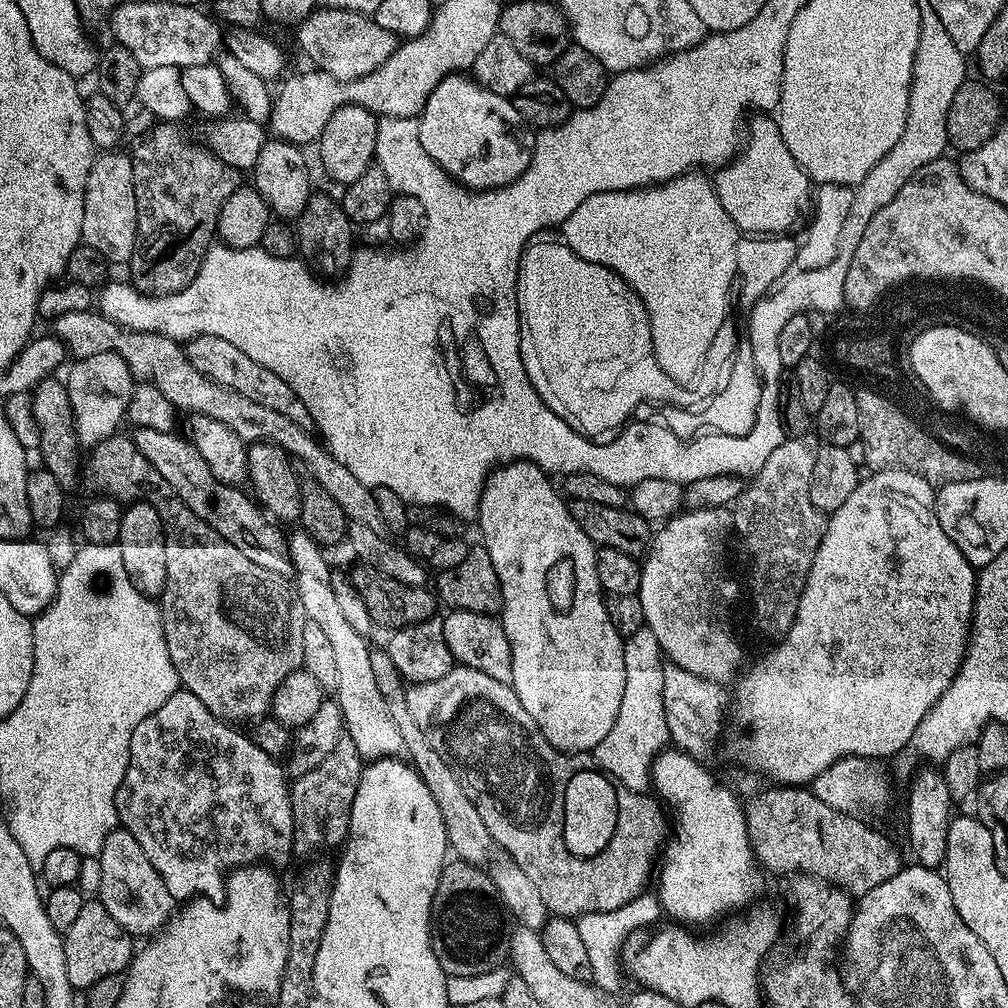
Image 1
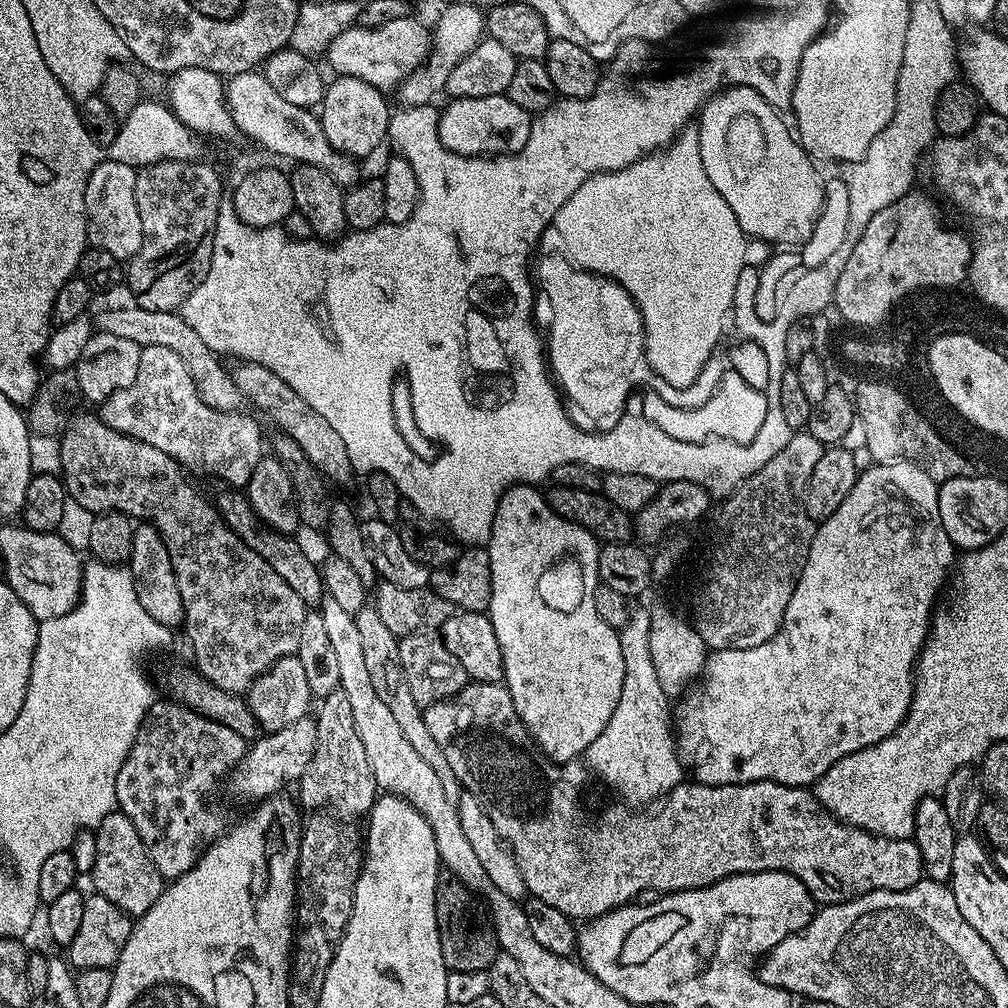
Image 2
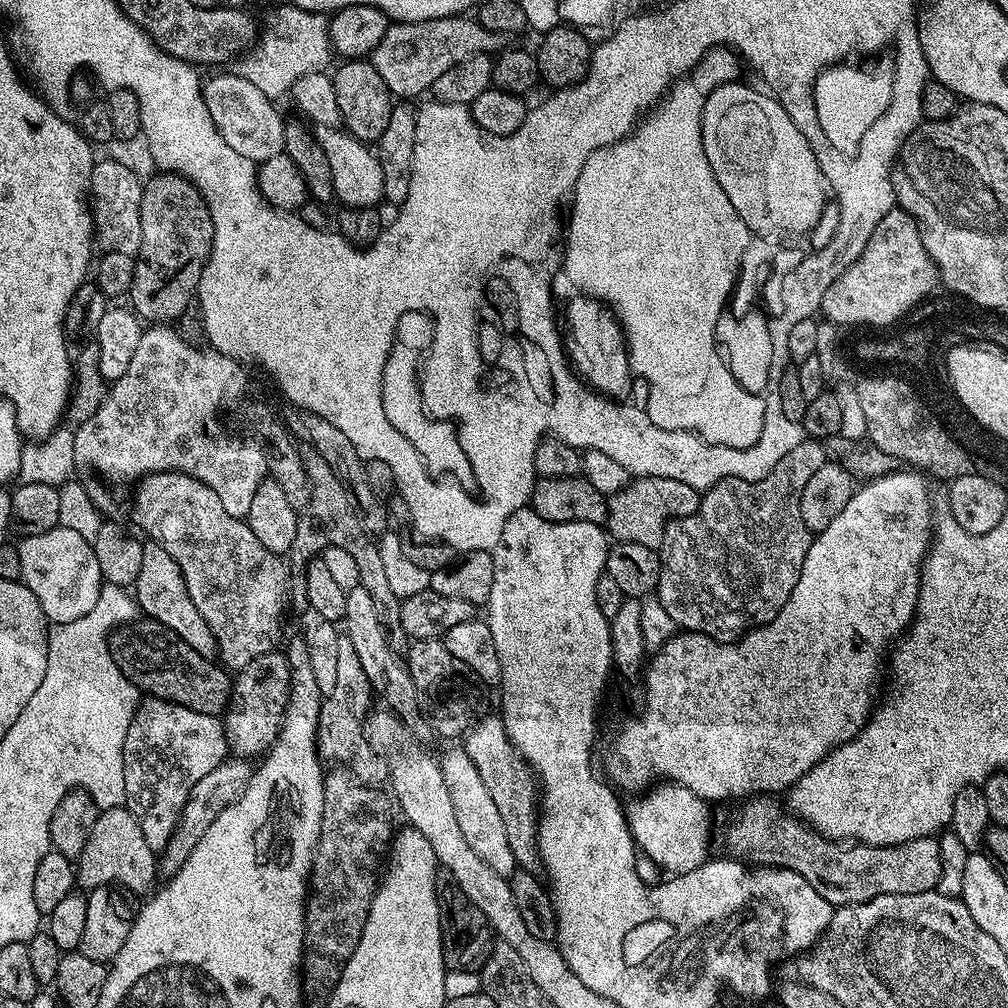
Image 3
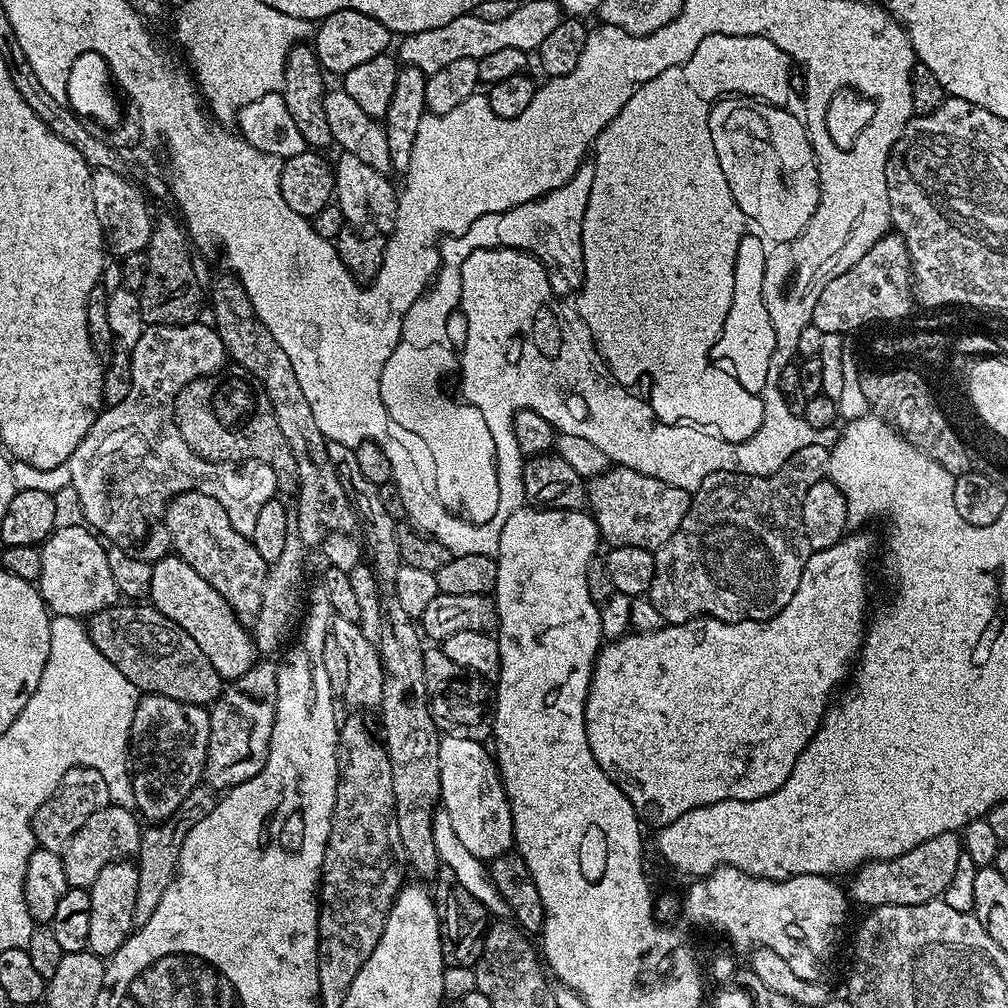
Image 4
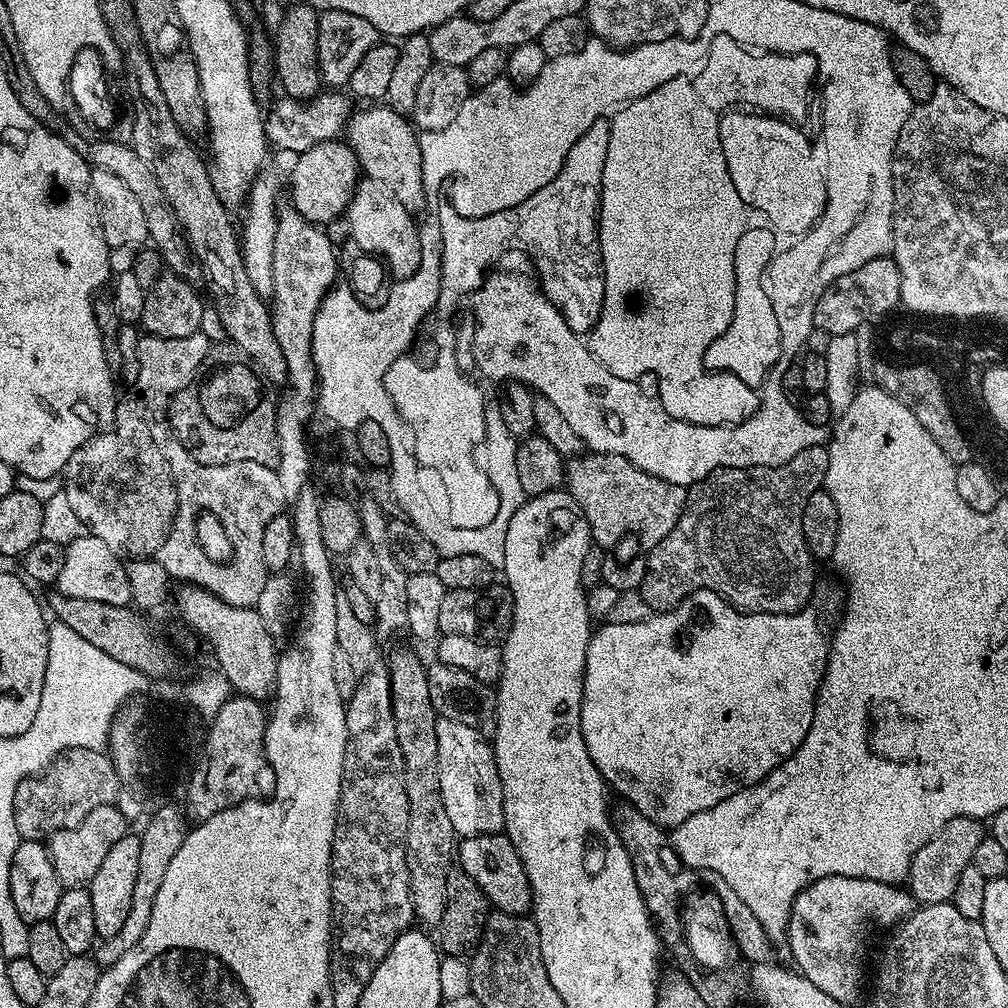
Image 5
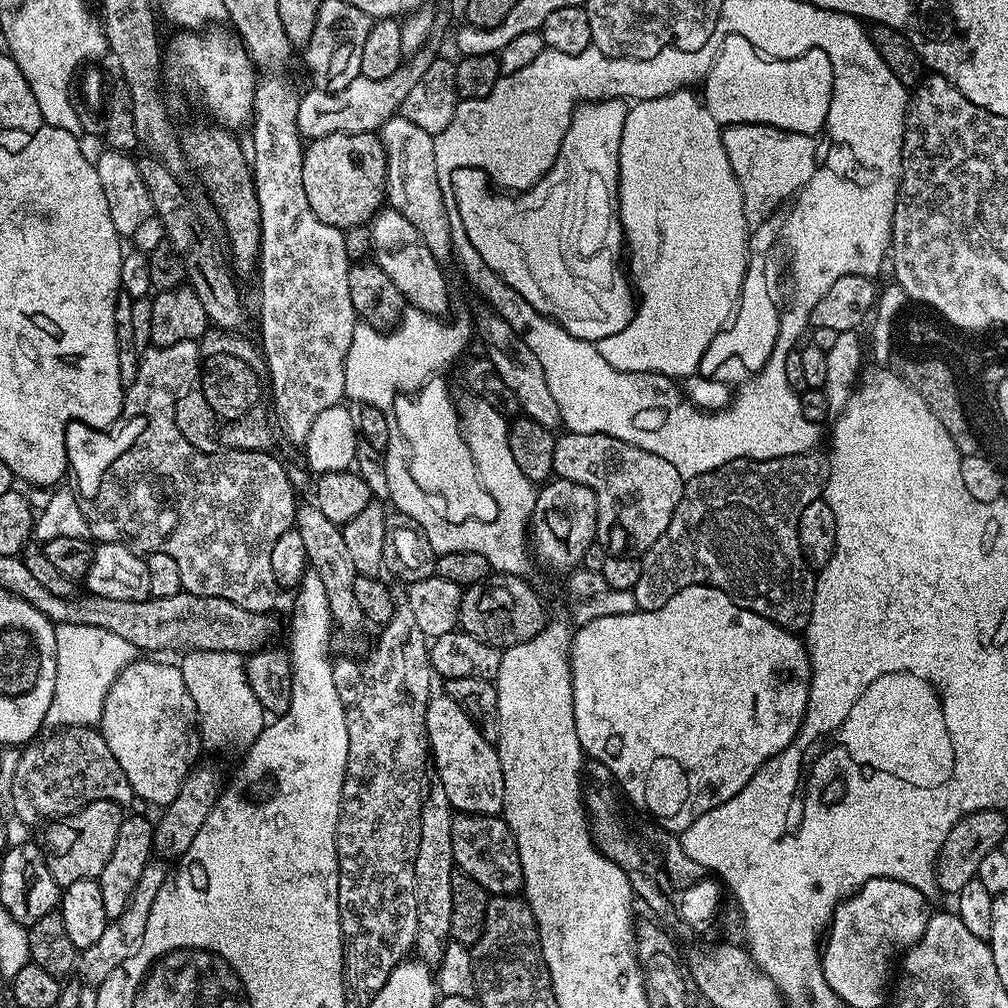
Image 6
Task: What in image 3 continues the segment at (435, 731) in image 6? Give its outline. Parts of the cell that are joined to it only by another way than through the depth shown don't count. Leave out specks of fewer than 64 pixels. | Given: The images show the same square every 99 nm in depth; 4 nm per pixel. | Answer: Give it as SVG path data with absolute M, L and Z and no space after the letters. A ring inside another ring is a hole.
M463 747L452 748L438 760L442 770L442 778L446 778L446 790L450 790L450 802L454 802L454 815L458 817L458 826L466 837L466 842L490 870L503 876L511 877L518 865L510 850L510 842L506 838L506 826L502 826L502 818L498 815L498 806L494 806L494 798L490 798L490 790L486 790L486 782L482 782L482 774L470 762Z

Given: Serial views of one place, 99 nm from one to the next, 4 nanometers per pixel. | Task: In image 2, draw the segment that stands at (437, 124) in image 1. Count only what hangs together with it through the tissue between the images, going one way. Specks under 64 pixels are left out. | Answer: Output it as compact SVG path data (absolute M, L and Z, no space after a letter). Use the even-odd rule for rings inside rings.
M508 95L487 96L486 98L455 98L447 101L449 104L442 108L438 116L438 131L440 141L444 143L451 152L457 152L459 156L482 156L491 158L493 156L510 156L513 152L520 152L526 146L530 138L533 117L522 106L514 106Z

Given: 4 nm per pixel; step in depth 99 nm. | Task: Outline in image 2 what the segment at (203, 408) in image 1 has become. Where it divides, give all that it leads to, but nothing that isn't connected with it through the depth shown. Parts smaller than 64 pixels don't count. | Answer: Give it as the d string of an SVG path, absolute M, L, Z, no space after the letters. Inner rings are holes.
M135 306L112 308L100 317L96 316L94 324L99 331L118 334L118 338L130 338L130 342L139 344L141 348L166 346L166 350L174 350L174 354L178 354L178 358L182 358L182 362L190 370L201 399L211 408L216 408L219 412L235 412L245 403L244 395L233 382L232 373L226 367L225 361L217 353L212 352L210 346L202 342L202 338L198 338L194 328L187 324L179 311L163 312Z

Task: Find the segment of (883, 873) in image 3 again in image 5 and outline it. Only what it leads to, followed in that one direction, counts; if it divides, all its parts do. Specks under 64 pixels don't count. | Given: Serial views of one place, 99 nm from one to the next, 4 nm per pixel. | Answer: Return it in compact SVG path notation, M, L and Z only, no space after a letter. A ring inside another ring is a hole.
M955 816L922 846L912 859L908 871L906 887L912 894L913 901L925 904L947 904L954 894L954 886L958 886L958 878L962 870L972 863L974 850L978 850L978 842L982 842L986 835L986 828L979 824L976 816Z

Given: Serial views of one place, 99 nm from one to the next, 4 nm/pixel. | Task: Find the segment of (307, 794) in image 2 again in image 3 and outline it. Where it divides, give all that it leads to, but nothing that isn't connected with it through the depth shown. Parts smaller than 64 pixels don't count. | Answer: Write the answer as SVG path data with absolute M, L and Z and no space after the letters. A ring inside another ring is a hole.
M341 634L338 638L338 678L334 685L334 694L323 697L320 702L316 748L321 761L333 760L336 763L333 765L351 772L361 784L380 786L383 785L383 780L385 783L389 779L390 769L385 757L381 753L379 756L372 749L373 741L366 731L368 702L373 698L372 686L354 652L354 645L350 638Z

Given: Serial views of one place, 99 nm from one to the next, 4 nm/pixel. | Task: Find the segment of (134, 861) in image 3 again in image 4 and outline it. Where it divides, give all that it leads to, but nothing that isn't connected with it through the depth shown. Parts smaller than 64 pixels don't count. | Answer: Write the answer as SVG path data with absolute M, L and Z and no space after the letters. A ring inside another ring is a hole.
M109 806L90 814L90 818L82 822L78 834L70 838L62 853L68 887L89 889L94 878L98 878L98 870L102 870L102 866L115 860L135 857L136 851L140 849L141 831L142 824L135 811Z

